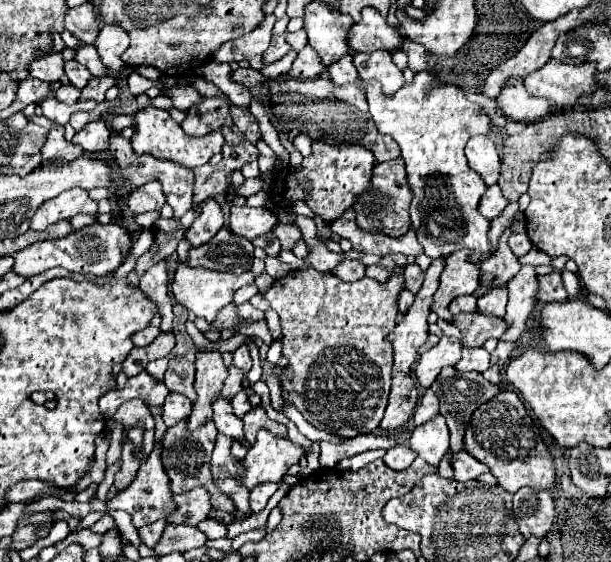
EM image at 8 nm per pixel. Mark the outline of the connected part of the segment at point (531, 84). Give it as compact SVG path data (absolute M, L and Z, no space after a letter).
M549 60L543 68L527 74L523 84L529 94L547 98L557 106L575 106L583 92L595 92L595 64L565 64L561 60Z

